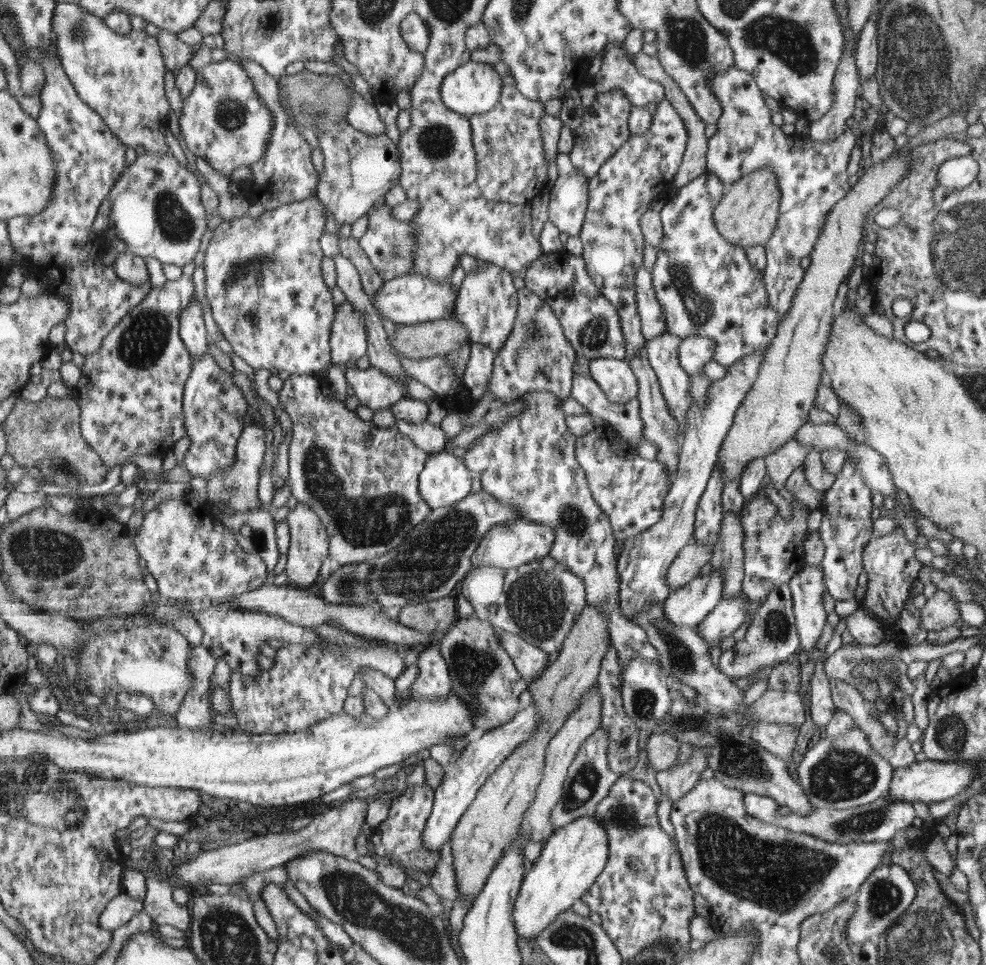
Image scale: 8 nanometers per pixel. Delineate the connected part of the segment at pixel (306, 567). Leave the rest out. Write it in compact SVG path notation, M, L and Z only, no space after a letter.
M298 503L294 510L290 510L287 516L290 530L290 546L287 554L287 566L285 569L287 578L294 582L300 589L309 589L316 582L322 562L328 556L328 531L318 518L318 514L307 505Z

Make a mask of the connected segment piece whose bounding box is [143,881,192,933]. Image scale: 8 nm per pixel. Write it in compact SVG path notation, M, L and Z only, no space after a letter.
M155 881L147 889L147 897L143 911L159 925L170 925L187 933L192 917L185 907L174 902L174 885L163 881Z

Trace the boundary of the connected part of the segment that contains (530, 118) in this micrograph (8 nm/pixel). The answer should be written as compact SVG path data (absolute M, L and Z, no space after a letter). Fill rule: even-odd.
M515 86L501 90L501 100L484 114L469 117L473 128L473 146L477 153L477 184L481 193L492 202L506 202L519 205L530 204L540 191L546 190L548 180L548 159L544 155L544 141L540 131L540 120L545 115L544 103L528 100Z

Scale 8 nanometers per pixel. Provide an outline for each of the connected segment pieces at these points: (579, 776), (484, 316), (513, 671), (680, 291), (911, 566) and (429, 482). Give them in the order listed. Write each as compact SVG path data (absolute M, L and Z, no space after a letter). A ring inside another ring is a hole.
M601 726L582 741L570 768L568 768L569 775L566 776L566 780L562 784L562 796L550 814L550 823L554 830L570 824L576 818L586 816L586 814L594 814L598 803L608 796L610 789L616 784L621 775L614 772L609 766L609 744L610 734Z
M478 259L478 263L480 263L478 272L466 274L459 288L458 300L454 304L455 318L470 332L472 344L484 344L496 353L500 352L514 326L518 306L517 289L512 283L512 274L508 270L502 270L500 266L494 266L484 260Z
M475 614L460 618L452 630L443 633L438 649L448 664L450 688L474 714L474 728L488 732L510 722L521 711L519 697L527 690L527 682L498 640L498 632L492 624L480 620Z
M706 172L697 176L692 182L689 182L685 187L678 190L678 195L674 199L667 201L661 210L661 220L663 225L663 237L660 241L660 247L658 247L656 264L654 270L651 272L653 276L654 290L657 292L657 298L661 302L661 308L665 312L666 316L666 333L674 334L674 336L680 336L680 338L686 338L688 336L708 336L714 340L714 360L720 364L720 366L729 367L734 365L736 361L742 360L742 357L746 357L748 353L760 348L769 348L773 338L777 334L778 326L778 312L770 306L769 294L765 288L764 270L756 270L752 268L750 260L747 259L747 255L744 253L745 250L740 246L732 246L726 238L722 238L720 232L718 232L714 220L713 210L715 206L720 202L720 198L726 192L726 185L722 182L716 174Z
M900 527L882 537L872 536L868 544L864 546L863 568L868 575L868 582L861 606L867 608L868 612L872 612L880 620L884 629L892 630L896 626L896 621L901 619L905 612L904 605L907 604L912 582L917 579L923 568L914 556L915 550L915 545L904 536Z
M440 452L440 454L432 456L426 462L426 474L422 474L422 498L426 498L426 502L430 502L430 506L434 506L434 508L460 504L471 494L470 473L462 458L456 458L452 452Z

